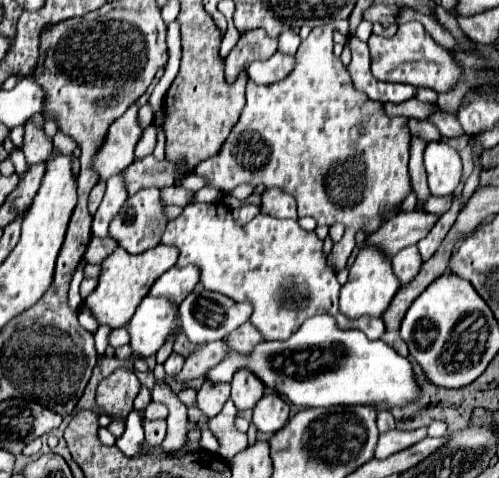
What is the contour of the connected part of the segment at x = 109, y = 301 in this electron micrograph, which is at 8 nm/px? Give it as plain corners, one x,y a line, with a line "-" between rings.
162,243
140,255
128,255
124,249
118,247
110,257
104,259
98,287
84,303
92,309
92,313
96,315
100,325
110,325
114,329
124,327
128,323
128,319
132,319
136,307
140,305
140,299
144,299
148,295
152,283
162,273
166,273
168,269
172,269
176,265
176,255
180,255
176,251
176,247
168,247

